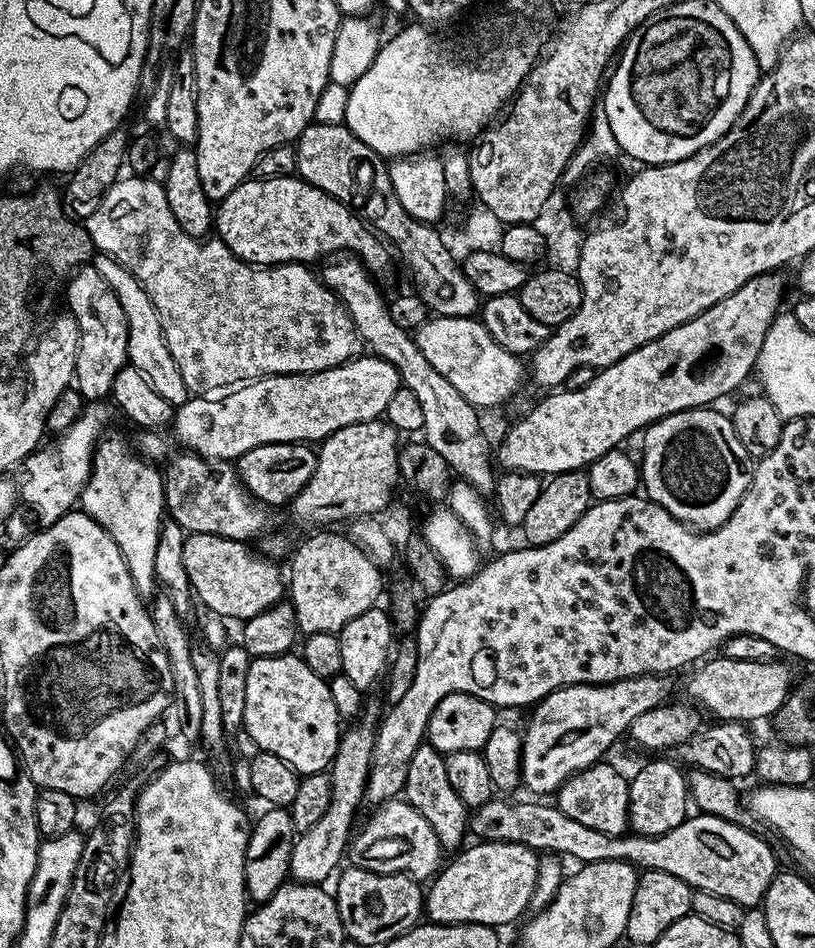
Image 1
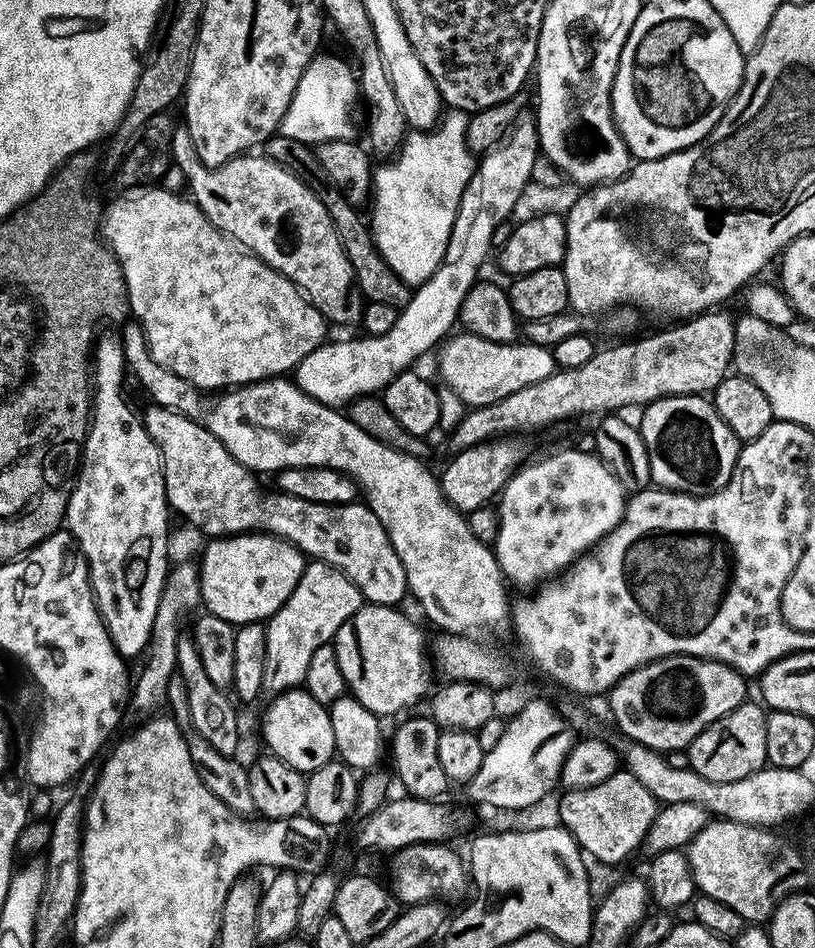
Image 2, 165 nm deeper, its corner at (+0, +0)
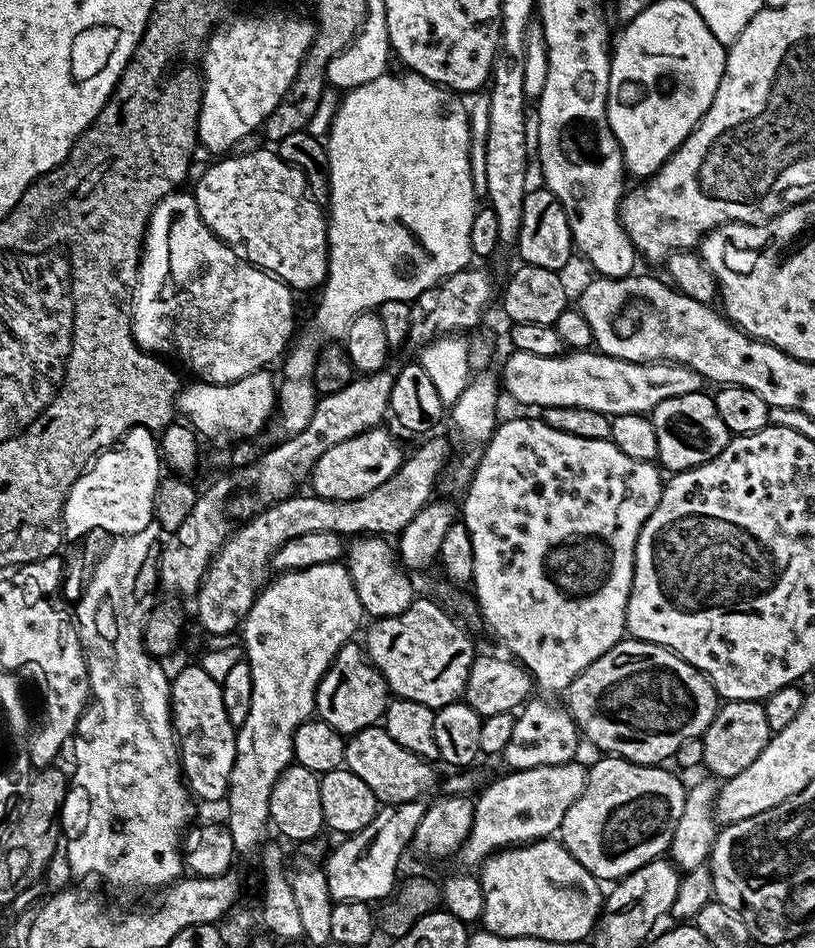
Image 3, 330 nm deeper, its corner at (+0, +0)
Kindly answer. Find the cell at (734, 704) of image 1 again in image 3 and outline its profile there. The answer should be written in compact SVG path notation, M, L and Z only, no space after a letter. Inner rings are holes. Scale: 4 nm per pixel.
M625 638L618 641L602 658L590 662L566 690L566 710L583 739L588 740L601 753L620 756L631 764L660 766L671 761L687 739L703 737L718 709L714 686L697 668L690 666L677 652L660 644Z

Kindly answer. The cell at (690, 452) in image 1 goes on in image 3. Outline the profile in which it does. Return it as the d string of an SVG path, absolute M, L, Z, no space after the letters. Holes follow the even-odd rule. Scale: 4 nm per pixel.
M701 390L694 394L682 394L682 398L666 398L666 402L653 408L650 413L654 434L658 437L656 460L665 469L668 467L669 473L685 472L702 466L722 454L728 444L730 433L726 430L726 422L718 418L716 401L706 393Z

